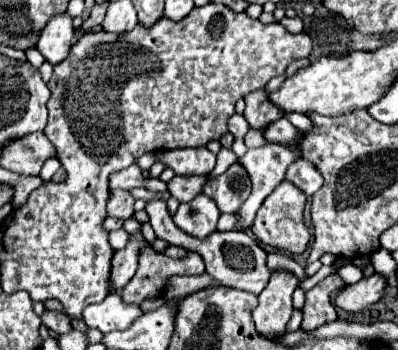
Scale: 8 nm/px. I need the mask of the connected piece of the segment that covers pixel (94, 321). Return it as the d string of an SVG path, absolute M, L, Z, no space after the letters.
M110 293L102 303L90 305L84 309L84 323L102 333L108 331L124 331L138 317L142 317L142 309L132 303L124 303L118 293Z

